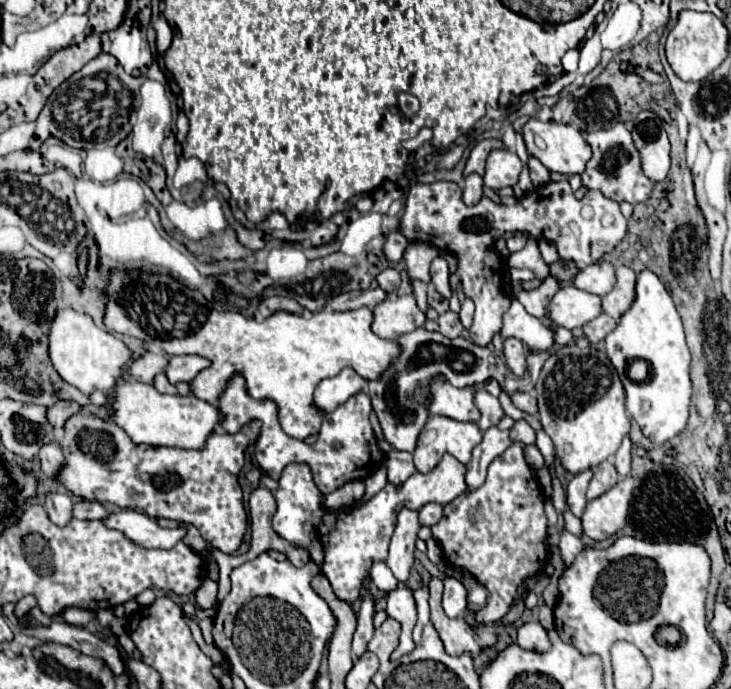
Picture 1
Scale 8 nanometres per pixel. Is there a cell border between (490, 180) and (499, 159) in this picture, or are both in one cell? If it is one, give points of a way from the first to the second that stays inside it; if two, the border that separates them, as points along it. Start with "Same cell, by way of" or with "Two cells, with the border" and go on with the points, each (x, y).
Same cell, by way of (493, 170)

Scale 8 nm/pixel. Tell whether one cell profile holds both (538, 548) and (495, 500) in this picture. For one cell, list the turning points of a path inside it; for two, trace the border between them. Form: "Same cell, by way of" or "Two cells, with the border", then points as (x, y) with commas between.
Same cell, by way of (520, 545)

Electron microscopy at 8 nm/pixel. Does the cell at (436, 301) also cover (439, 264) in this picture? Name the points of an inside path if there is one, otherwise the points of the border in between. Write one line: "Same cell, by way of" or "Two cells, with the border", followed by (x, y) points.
Two cells, with the border (431, 283), (434, 285), (434, 288), (444, 298), (449, 299)

